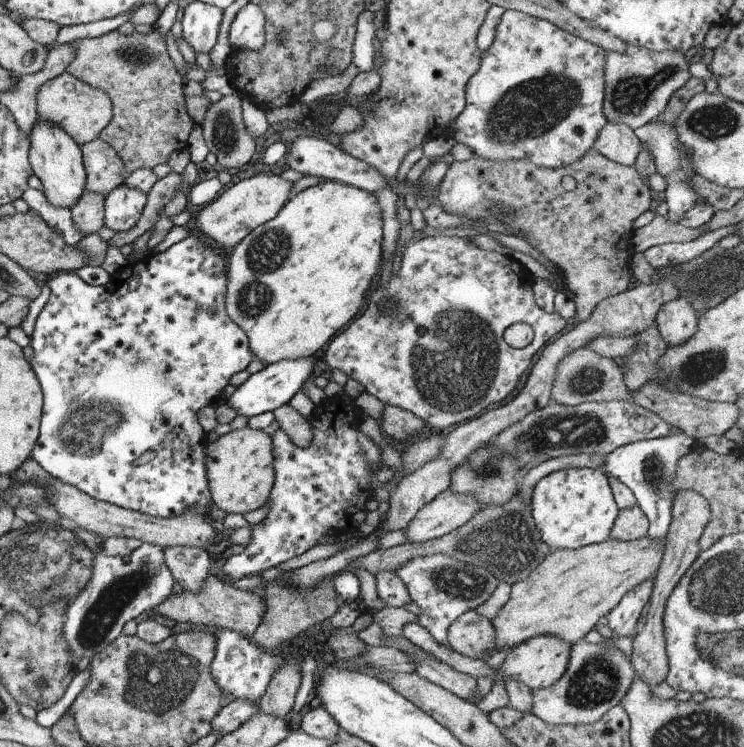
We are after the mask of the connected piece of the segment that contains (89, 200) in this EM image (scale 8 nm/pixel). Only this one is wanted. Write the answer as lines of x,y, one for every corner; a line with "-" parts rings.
84,188
80,200
72,206
70,212
72,212
74,226
84,232
85,236
88,234
94,234
98,232
104,222
105,210
105,196
100,192
90,192

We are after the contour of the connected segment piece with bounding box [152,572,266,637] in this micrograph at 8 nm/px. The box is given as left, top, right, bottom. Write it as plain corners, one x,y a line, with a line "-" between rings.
208,572
208,578
198,594
182,590
180,594
170,594
160,606
154,608
155,613
177,622
198,624
198,626
212,626
212,628
228,629
239,632
241,635
251,637
256,632
257,626
262,622
266,612
265,597
260,598
257,590
244,591
234,588
226,580
218,579

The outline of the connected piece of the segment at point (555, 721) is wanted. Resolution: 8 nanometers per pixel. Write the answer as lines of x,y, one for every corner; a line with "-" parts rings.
612,639
597,644
579,640
570,648
567,672
555,685
532,690
532,714
552,726
590,724
600,720
610,708
620,705
632,686
635,670
626,654

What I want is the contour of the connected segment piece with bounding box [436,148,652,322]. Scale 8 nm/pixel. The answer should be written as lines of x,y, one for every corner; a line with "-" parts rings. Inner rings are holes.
594,148
588,149
588,152
576,160
574,164
568,164
568,166
560,166
560,168
538,168
534,166
534,163
530,159
514,159
510,162
490,162
490,160
484,160
479,156
474,156
468,161
456,162
454,161
448,168
448,172
444,175
442,182
438,188
440,194
438,195
437,204
440,208
448,214
458,214
458,216
466,216
469,220
489,220
490,218
497,219
499,222
504,222
506,228
510,228
512,232
518,232
526,238
531,248
538,250
541,256
548,258
550,262
554,262
558,270
564,270
563,280
565,294
569,295
576,305
576,319
580,322
582,320
588,320
590,314
594,312
595,306
605,298
622,294
630,286
630,278
632,278
633,272
629,267
629,260
632,256
632,247
630,244
631,237
633,236
634,222
636,218
643,212
649,210
652,206
652,192
648,183
638,174
636,167
624,166
618,164
609,158
606,158
602,153
599,153
-
564,176
572,176
576,180
576,188
574,190
565,190
562,187
562,178

